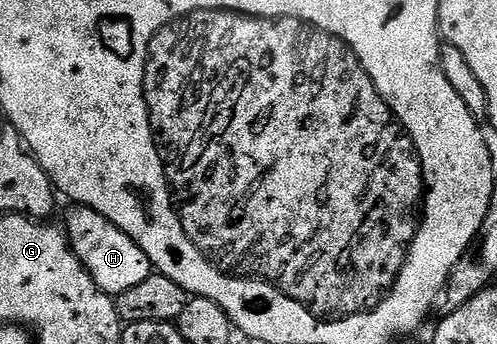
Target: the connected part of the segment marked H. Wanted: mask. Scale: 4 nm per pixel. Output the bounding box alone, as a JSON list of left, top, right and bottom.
[65,205,153,295]

